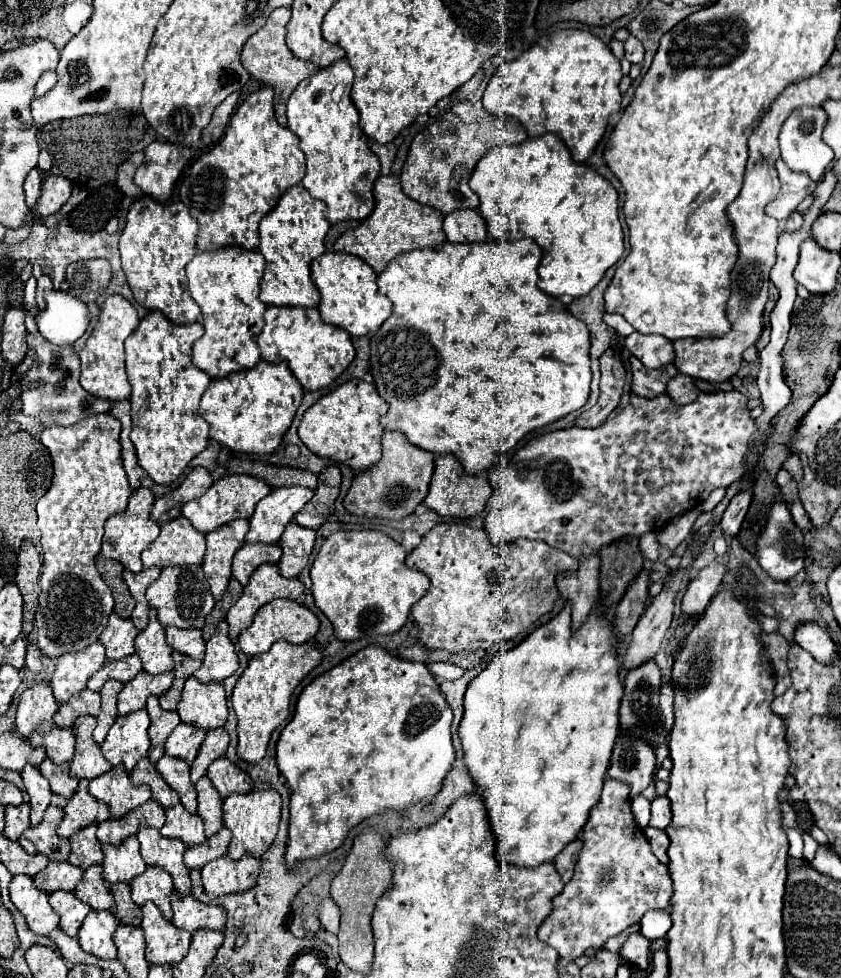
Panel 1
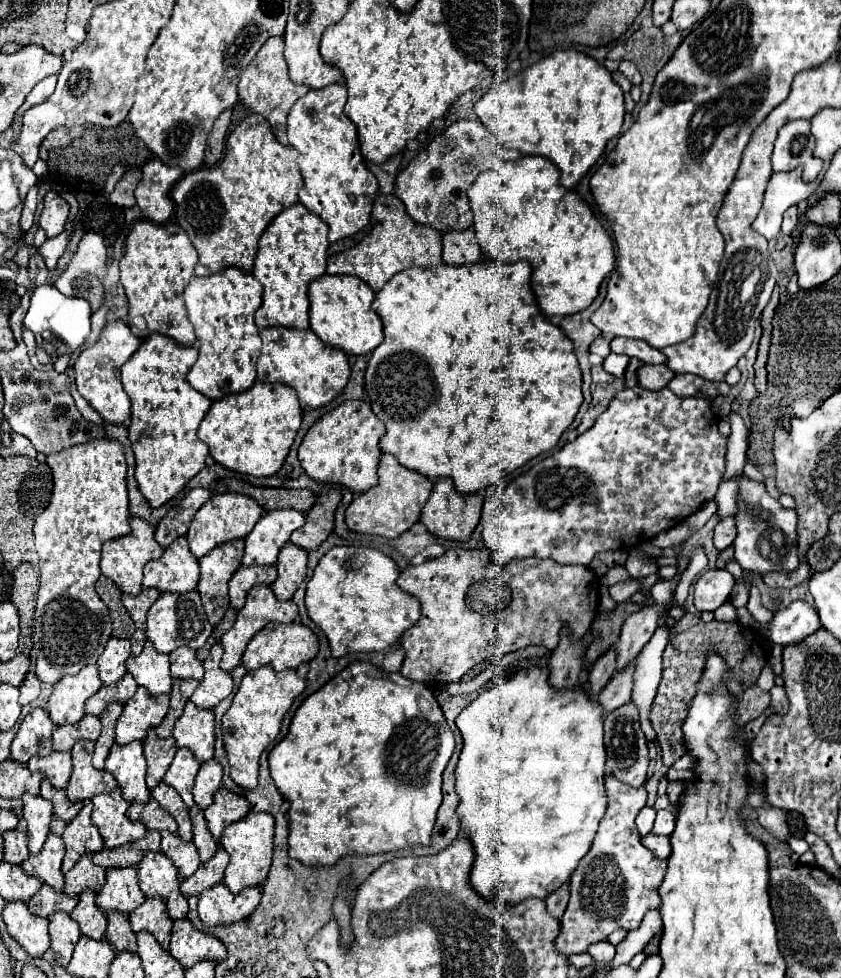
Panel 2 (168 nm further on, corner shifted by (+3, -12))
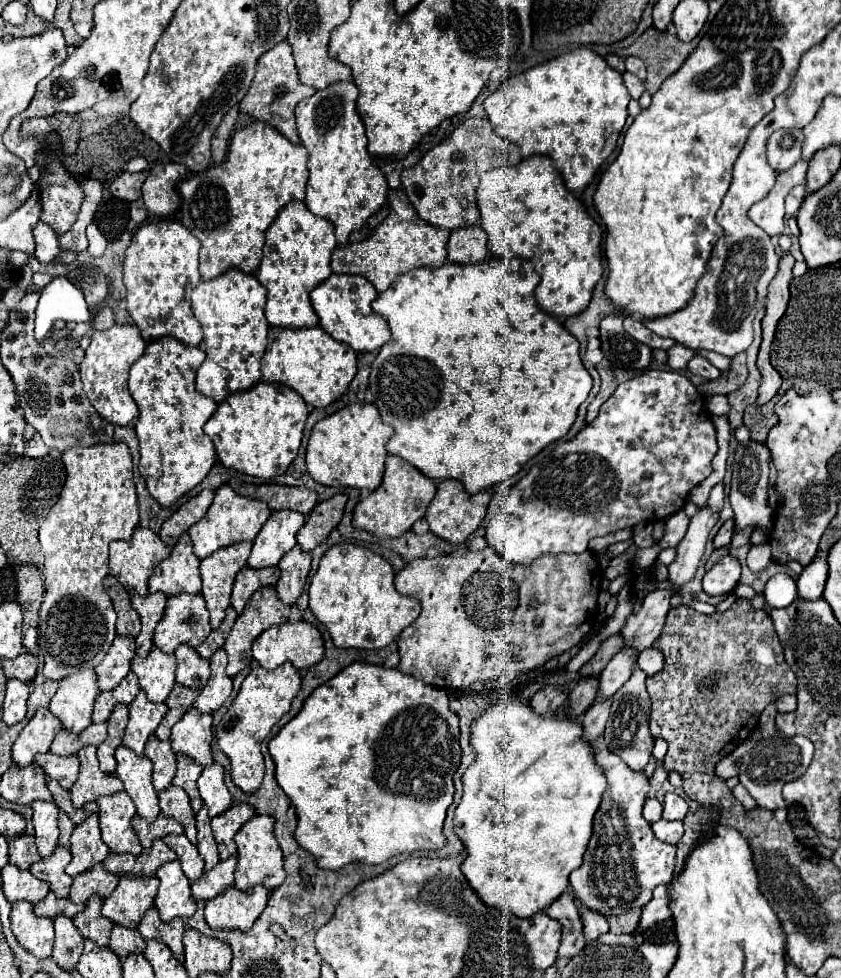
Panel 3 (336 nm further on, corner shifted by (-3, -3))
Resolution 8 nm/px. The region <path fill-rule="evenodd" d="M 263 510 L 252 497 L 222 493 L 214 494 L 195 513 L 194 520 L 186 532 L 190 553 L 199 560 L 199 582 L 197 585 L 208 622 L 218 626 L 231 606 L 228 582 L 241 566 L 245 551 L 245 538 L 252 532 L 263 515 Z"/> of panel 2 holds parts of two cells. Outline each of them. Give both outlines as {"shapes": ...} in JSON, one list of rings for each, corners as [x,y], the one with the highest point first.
{"shapes":[[[[234,493],[210,496],[210,499],[195,513],[194,520],[186,532],[190,553],[199,560],[210,550],[227,543],[227,541],[245,540],[258,520],[261,519],[263,512],[262,507],[253,501],[252,497]]],[[[245,540],[227,541],[199,559],[197,585],[208,622],[218,626],[231,606],[228,582],[241,566]]]]}

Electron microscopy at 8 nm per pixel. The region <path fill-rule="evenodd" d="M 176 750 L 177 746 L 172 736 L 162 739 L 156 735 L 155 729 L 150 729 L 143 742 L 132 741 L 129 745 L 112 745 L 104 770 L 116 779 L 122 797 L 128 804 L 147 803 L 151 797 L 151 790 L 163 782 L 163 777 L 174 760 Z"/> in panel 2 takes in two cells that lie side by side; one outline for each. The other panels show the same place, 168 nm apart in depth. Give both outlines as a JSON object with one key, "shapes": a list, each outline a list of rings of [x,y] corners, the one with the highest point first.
{"shapes":[[[[150,729],[143,739],[142,748],[147,761],[145,781],[148,789],[152,790],[163,782],[163,777],[174,760],[177,746],[172,736],[162,739],[156,735],[155,729]]],[[[141,741],[112,745],[104,770],[116,779],[122,797],[128,804],[143,804],[150,800],[151,789],[148,789],[145,781],[147,761]]]]}

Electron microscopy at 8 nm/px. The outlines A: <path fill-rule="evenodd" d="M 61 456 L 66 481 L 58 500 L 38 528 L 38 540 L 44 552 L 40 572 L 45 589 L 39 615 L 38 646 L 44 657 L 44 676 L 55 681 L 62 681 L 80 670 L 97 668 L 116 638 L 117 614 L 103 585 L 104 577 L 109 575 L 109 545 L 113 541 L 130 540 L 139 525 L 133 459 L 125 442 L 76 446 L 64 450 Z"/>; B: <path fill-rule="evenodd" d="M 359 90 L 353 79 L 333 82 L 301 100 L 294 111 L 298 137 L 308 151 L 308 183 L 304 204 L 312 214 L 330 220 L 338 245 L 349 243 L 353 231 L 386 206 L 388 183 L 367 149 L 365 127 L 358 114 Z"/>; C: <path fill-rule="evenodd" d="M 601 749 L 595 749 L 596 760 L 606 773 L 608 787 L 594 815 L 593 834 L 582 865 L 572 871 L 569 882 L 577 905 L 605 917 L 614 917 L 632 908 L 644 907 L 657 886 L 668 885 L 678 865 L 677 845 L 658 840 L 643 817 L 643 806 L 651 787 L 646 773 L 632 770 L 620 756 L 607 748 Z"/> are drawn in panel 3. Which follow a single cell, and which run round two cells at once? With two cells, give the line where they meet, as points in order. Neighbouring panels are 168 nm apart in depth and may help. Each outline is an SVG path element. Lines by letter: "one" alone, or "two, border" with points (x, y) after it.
A: one
B: one
C: one

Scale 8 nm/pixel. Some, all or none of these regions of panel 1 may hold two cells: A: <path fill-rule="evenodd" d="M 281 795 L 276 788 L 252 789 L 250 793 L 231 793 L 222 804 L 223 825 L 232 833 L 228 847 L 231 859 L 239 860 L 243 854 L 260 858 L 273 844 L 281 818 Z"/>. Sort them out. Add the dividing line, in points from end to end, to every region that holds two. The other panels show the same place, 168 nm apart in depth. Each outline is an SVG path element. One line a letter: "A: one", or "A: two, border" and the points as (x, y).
A: one

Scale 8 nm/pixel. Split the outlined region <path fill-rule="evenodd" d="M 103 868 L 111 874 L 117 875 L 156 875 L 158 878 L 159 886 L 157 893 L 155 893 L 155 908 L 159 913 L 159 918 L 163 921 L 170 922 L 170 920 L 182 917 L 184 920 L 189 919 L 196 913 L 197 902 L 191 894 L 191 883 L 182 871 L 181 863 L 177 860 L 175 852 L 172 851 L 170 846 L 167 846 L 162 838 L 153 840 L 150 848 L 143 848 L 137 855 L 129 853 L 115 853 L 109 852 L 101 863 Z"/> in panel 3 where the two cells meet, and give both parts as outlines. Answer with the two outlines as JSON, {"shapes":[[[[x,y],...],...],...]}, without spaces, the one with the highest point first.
{"shapes":[[[[156,838],[150,848],[143,848],[137,855],[110,851],[101,864],[107,872],[118,877],[126,874],[153,876],[159,865],[174,859],[177,857],[172,848],[162,838]]],[[[177,859],[159,865],[156,870],[159,886],[155,893],[155,908],[163,921],[182,917],[189,919],[196,913],[197,902],[191,894],[191,883]]]]}

